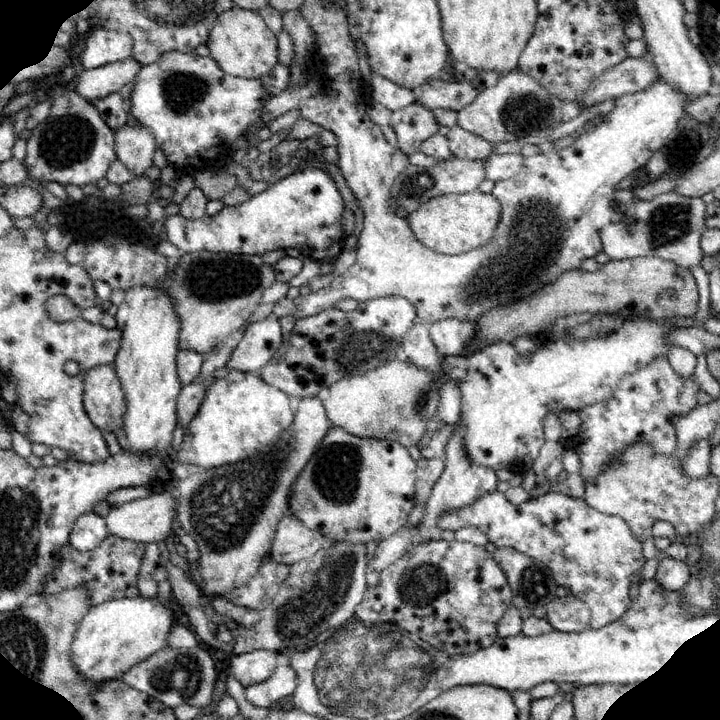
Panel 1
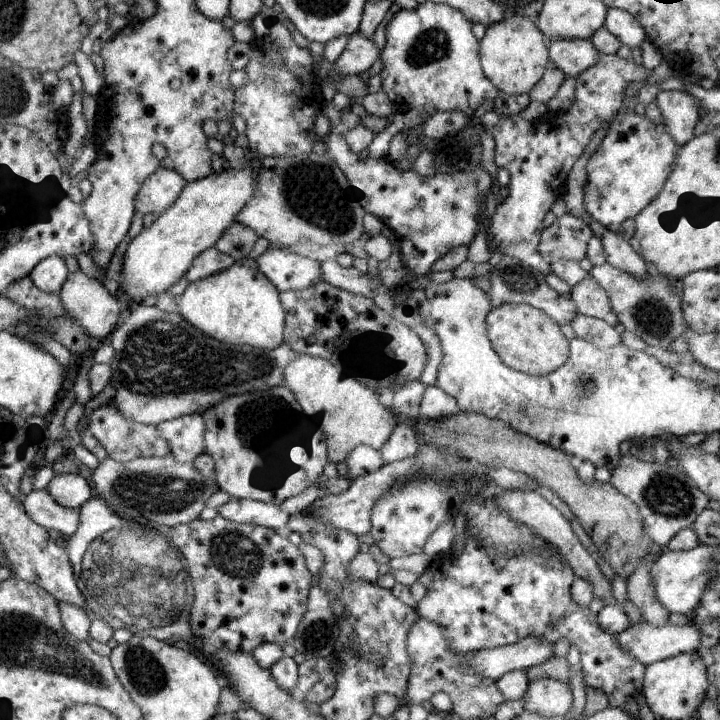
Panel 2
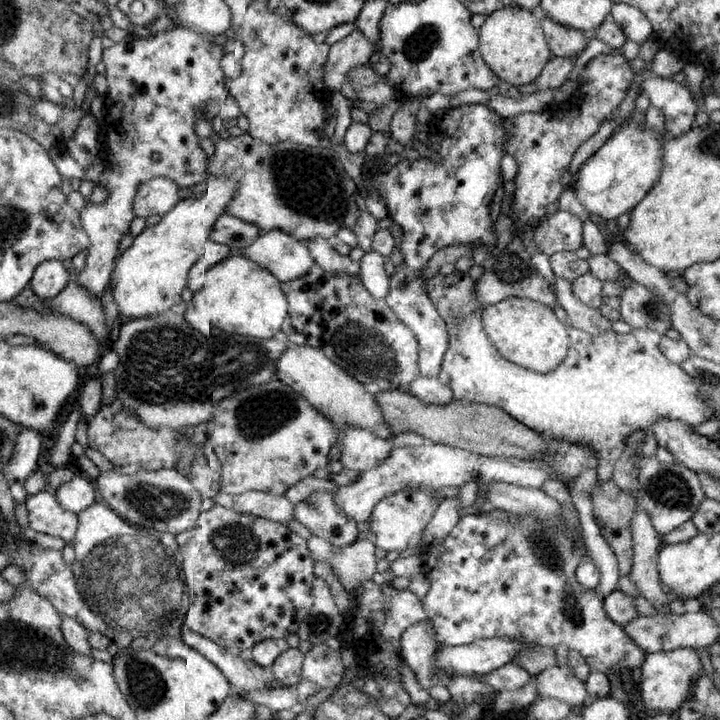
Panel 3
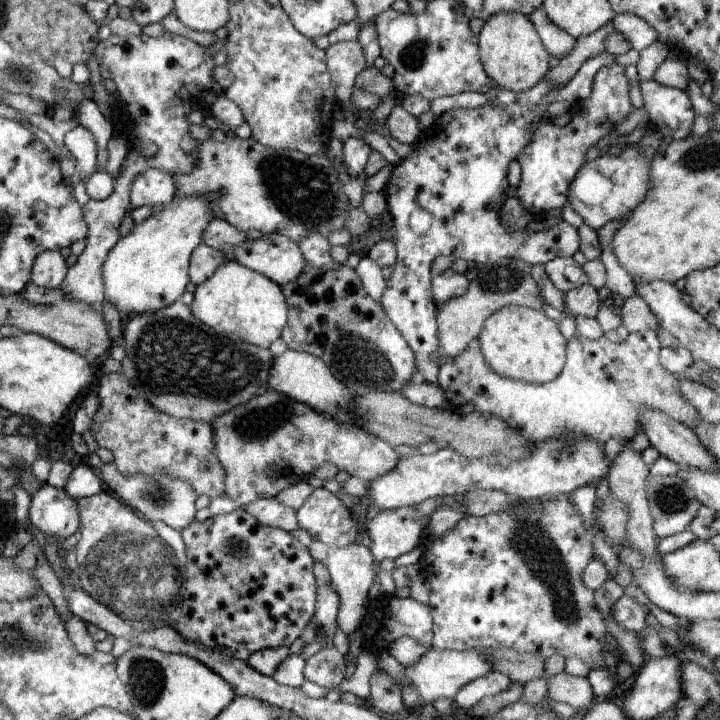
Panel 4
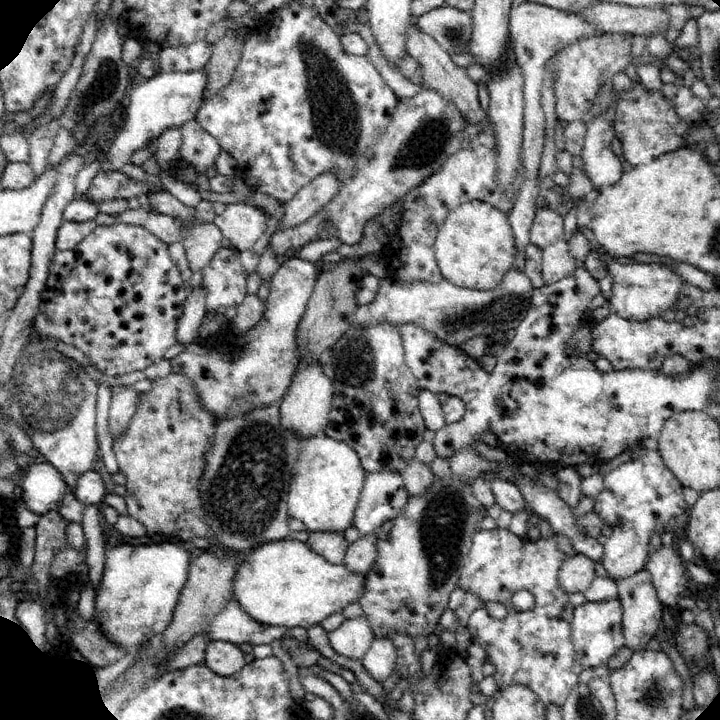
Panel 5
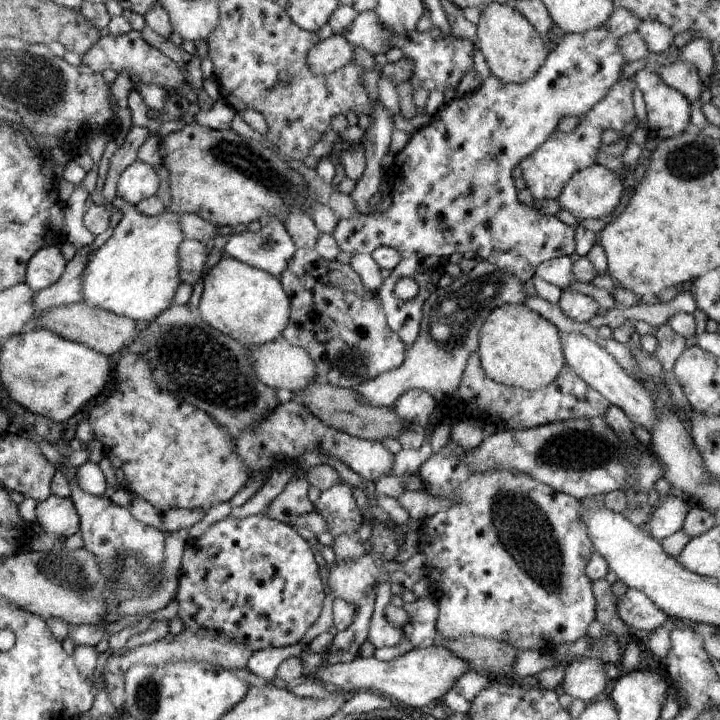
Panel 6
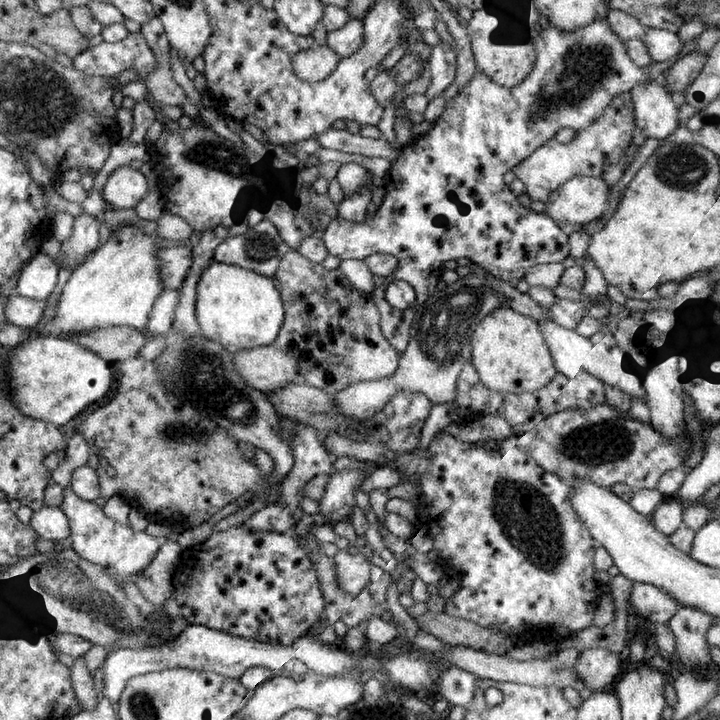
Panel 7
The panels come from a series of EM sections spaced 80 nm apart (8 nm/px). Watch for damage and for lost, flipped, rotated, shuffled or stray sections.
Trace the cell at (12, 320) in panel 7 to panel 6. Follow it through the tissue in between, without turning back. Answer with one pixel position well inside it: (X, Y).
(68, 291)

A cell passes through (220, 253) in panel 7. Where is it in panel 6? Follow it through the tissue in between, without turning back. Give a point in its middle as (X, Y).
(272, 249)

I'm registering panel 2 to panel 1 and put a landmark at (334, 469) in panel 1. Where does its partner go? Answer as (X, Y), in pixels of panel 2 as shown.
(262, 415)

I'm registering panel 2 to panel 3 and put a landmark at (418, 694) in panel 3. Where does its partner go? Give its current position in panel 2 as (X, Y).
(417, 702)

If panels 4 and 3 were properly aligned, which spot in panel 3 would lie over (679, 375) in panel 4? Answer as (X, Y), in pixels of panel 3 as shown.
(680, 367)

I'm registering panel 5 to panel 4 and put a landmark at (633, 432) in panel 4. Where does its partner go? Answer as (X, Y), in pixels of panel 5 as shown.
(483, 106)

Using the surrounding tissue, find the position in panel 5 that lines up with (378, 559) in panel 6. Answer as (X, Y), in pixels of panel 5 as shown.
(220, 216)

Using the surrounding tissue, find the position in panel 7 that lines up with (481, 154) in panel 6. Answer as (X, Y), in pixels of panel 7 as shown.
(475, 160)

